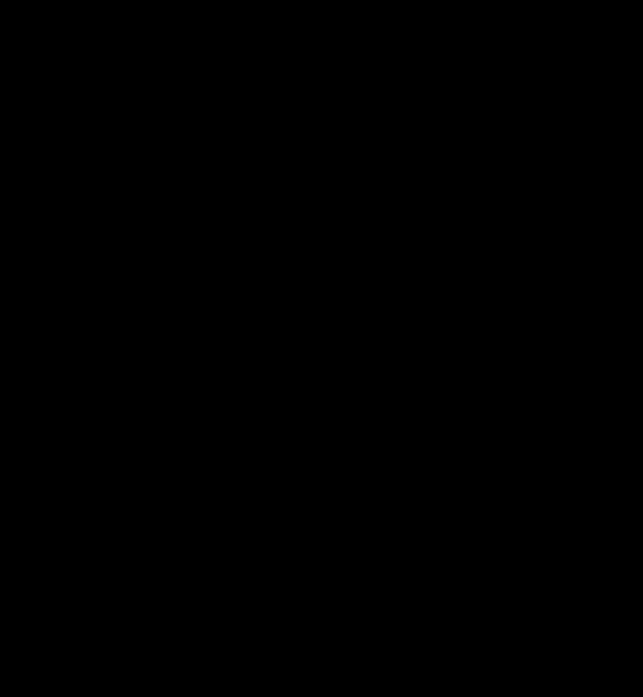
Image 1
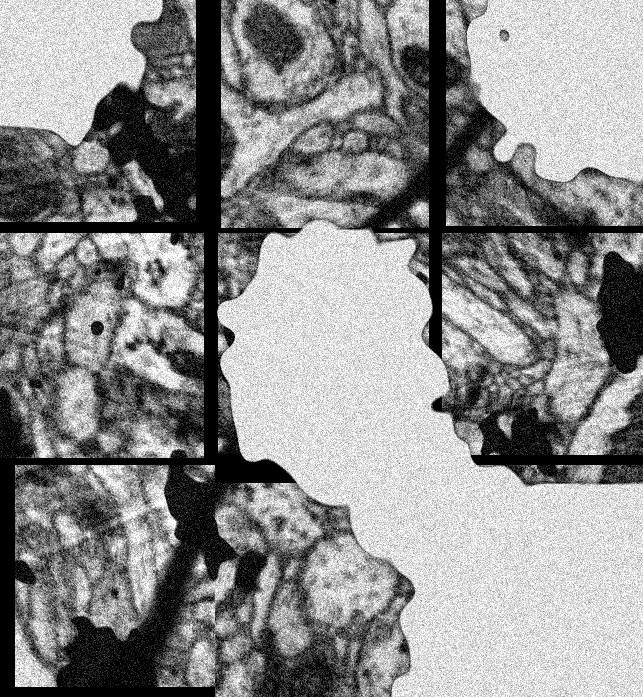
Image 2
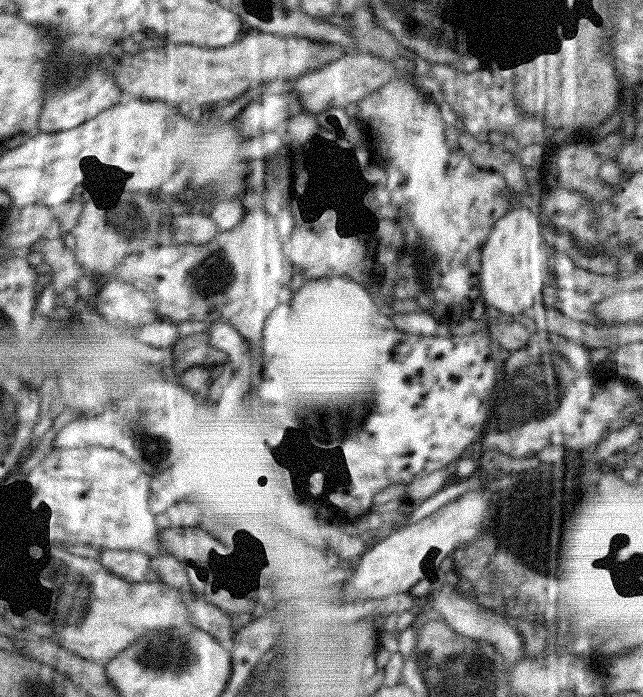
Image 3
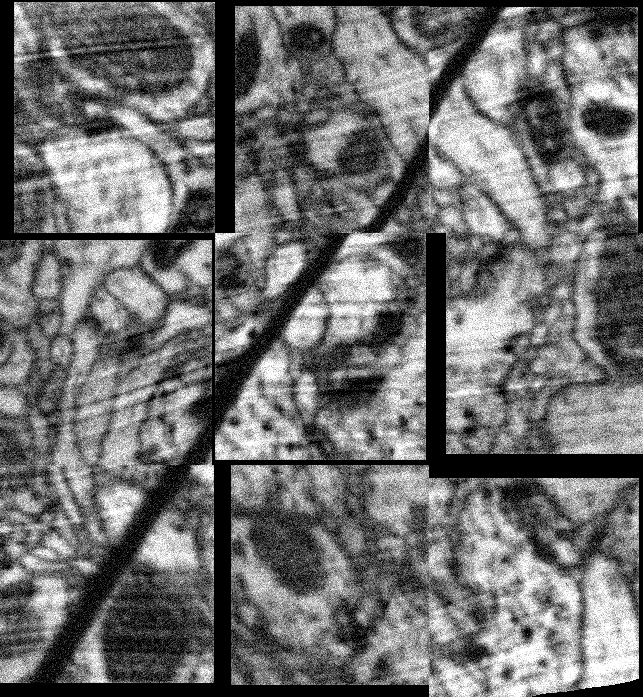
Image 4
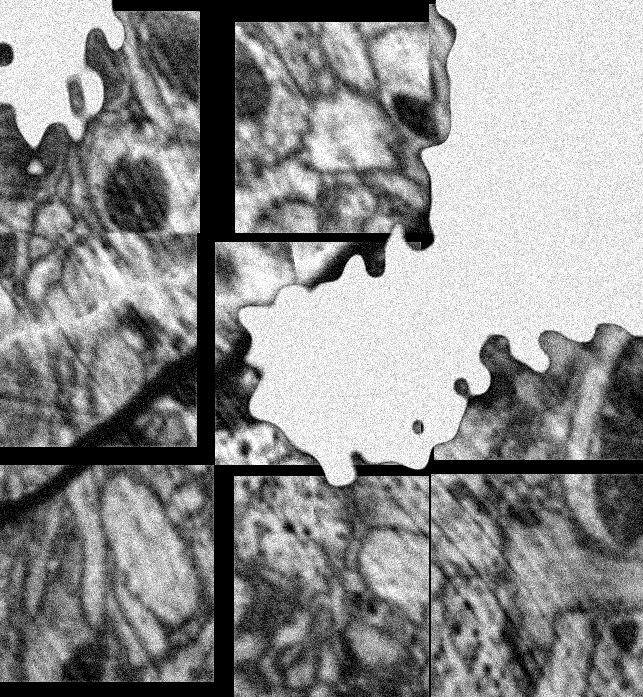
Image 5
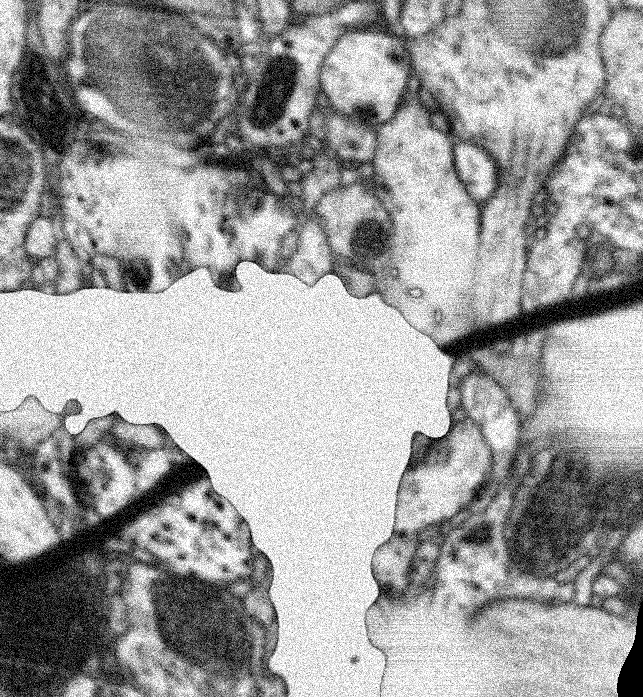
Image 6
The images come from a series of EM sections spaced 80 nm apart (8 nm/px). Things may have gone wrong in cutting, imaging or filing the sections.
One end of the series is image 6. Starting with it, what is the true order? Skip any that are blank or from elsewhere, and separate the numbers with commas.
6, 3, 4, 5, 2

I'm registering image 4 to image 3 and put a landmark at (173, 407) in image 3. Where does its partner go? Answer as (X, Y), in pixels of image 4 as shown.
(201, 263)

